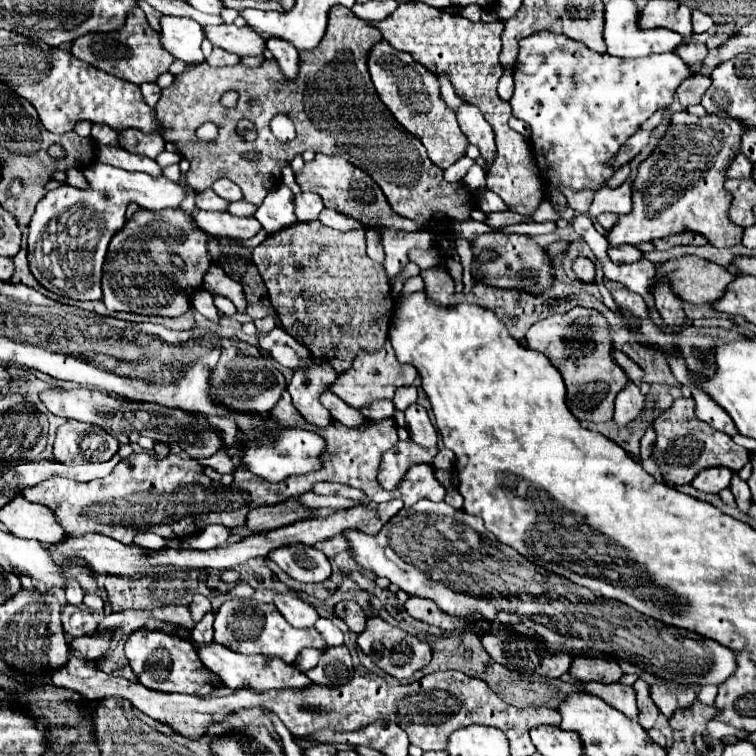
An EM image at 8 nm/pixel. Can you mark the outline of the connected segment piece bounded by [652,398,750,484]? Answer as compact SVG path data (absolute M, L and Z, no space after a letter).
M676 398L652 426L658 434L654 458L662 470L662 476L672 484L690 484L700 470L714 466L726 466L738 472L750 460L750 452L746 448L734 444L728 434L722 434L696 418L692 398Z

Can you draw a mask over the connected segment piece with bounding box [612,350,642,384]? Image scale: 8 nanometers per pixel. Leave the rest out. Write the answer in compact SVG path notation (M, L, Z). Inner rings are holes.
M616 350L616 352L612 352L612 360L624 370L624 374L626 374L632 382L636 382L636 384L642 382L642 370L640 370L626 354L620 354L620 352Z

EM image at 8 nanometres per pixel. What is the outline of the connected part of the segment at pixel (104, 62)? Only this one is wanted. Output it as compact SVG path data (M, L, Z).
M138 6L130 10L130 18L126 18L126 26L122 26L122 30L114 30L114 34L86 34L82 38L76 38L70 46L70 52L78 60L84 60L132 84L156 82L156 78L174 62L174 56L166 54L166 50L160 46L160 34L150 28L146 16L142 14L142 10L138 10Z

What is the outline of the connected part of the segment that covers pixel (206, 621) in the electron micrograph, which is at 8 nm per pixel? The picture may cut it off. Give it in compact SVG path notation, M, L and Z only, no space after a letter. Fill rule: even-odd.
M206 614L202 618L202 622L198 622L192 628L192 640L194 640L194 644L202 646L202 644L210 644L212 642L212 622L214 622L214 614Z

